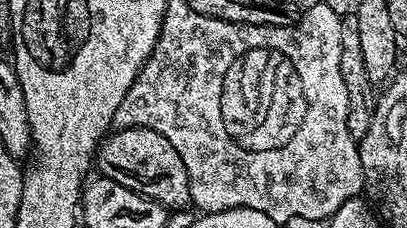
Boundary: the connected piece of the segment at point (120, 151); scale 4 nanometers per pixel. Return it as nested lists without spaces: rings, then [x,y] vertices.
[[[121,128],[105,136],[96,149],[94,168],[99,175],[139,192],[163,208],[175,210],[192,204],[190,178],[178,150],[153,128]]]

